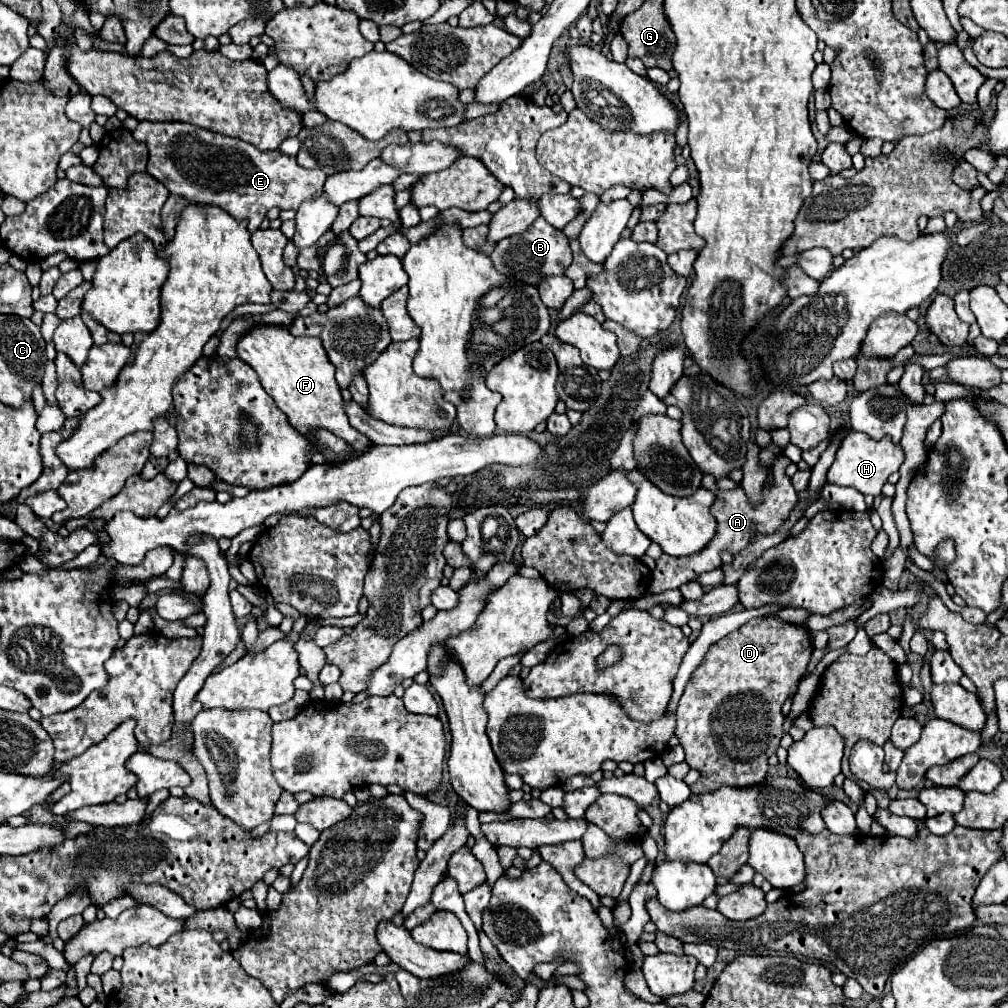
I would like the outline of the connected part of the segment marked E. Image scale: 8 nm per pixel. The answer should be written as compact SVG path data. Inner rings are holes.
M139 122L139 126L133 130L133 138L147 144L149 148L149 162L147 162L147 172L157 178L165 188L175 194L183 196L187 202L201 202L201 204L213 204L223 210L227 210L231 216L239 220L247 220L249 232L255 232L267 212L271 208L279 210L297 210L301 202L315 198L323 192L323 182L327 175L323 170L305 170L299 168L295 162L295 156L285 156L277 150L273 152L261 152L255 146L231 138L231 136L221 136L215 132L207 132L203 128L197 128L193 124L183 124L183 122Z

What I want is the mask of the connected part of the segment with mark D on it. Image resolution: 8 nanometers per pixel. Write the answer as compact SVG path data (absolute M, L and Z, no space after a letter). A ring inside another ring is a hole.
M761 618L749 620L709 648L703 664L689 678L677 708L675 734L685 748L685 762L701 772L701 778L691 786L693 794L713 792L721 786L753 788L765 782L767 760L775 754L781 740L781 706L797 692L799 680L807 672L811 652L811 636L807 630L781 620Z

